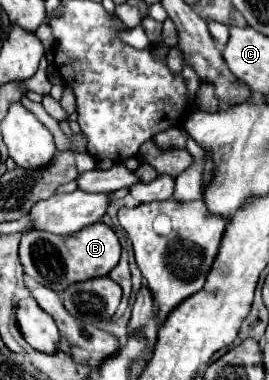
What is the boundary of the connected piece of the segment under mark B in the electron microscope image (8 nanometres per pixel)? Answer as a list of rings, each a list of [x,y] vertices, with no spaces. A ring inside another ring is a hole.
[[[96,222],[72,236],[58,236],[58,234],[34,230],[34,232],[22,234],[22,240],[20,240],[20,264],[24,272],[36,282],[56,292],[62,292],[66,286],[74,282],[108,274],[118,264],[118,260],[120,260],[118,236],[104,222]],[[52,250],[56,252],[56,258],[60,260],[52,260]]]

